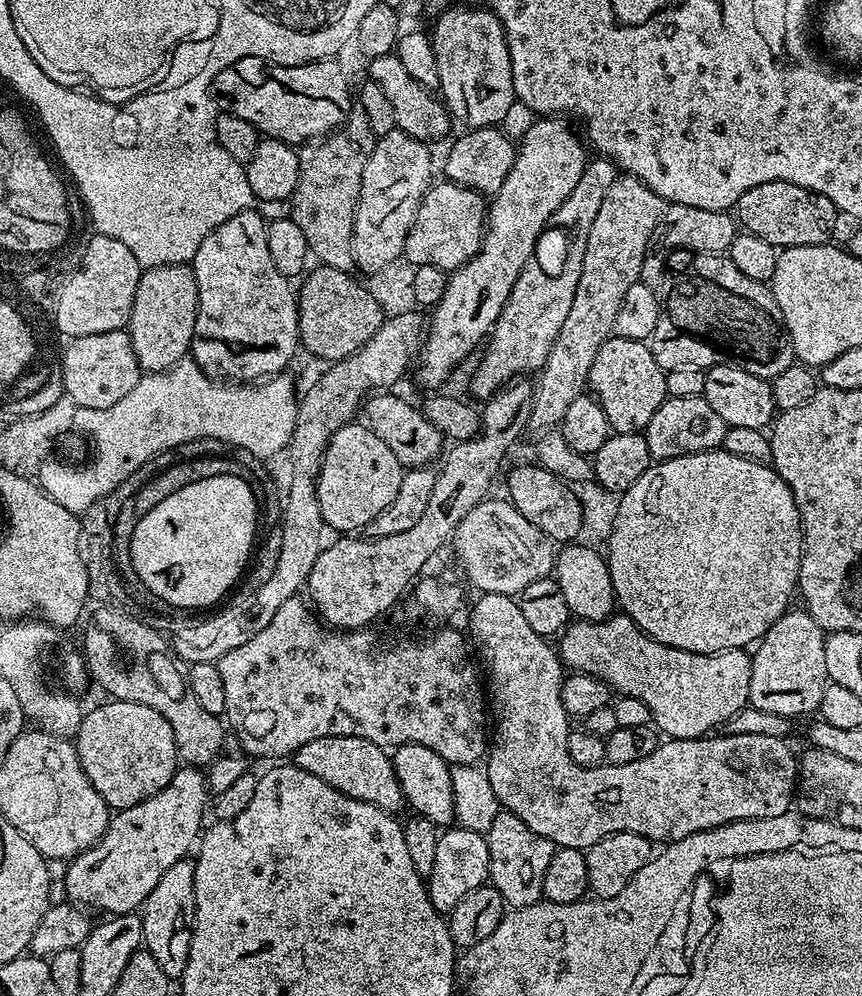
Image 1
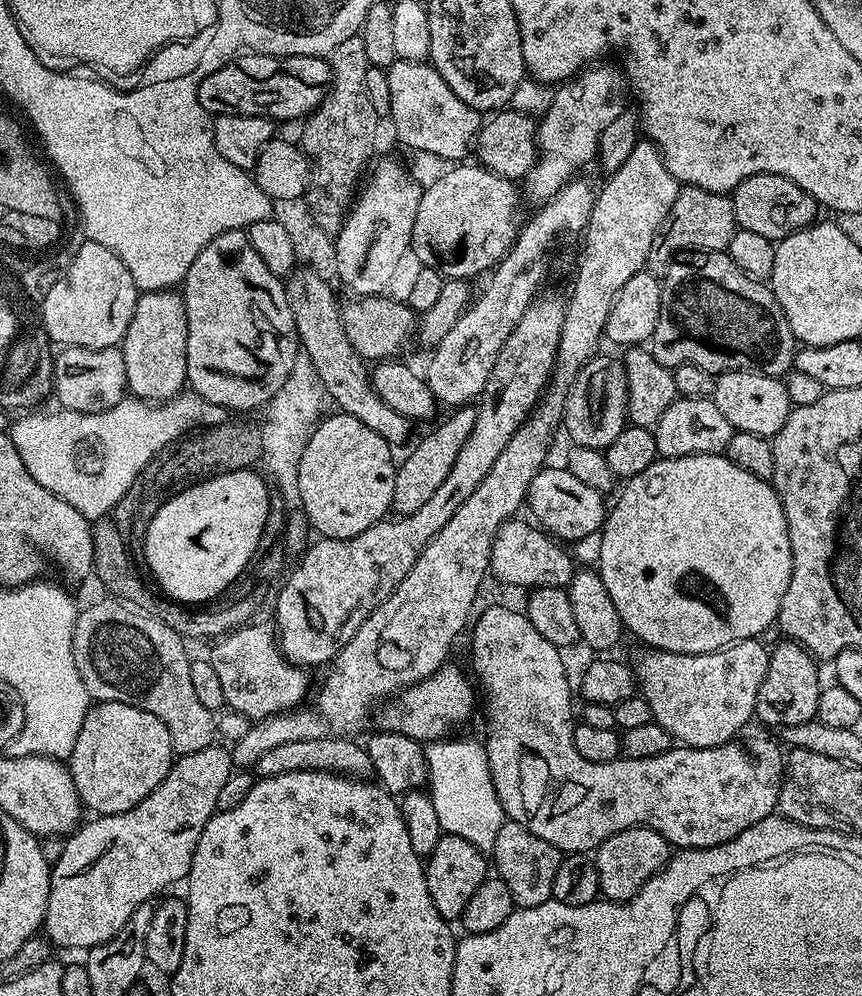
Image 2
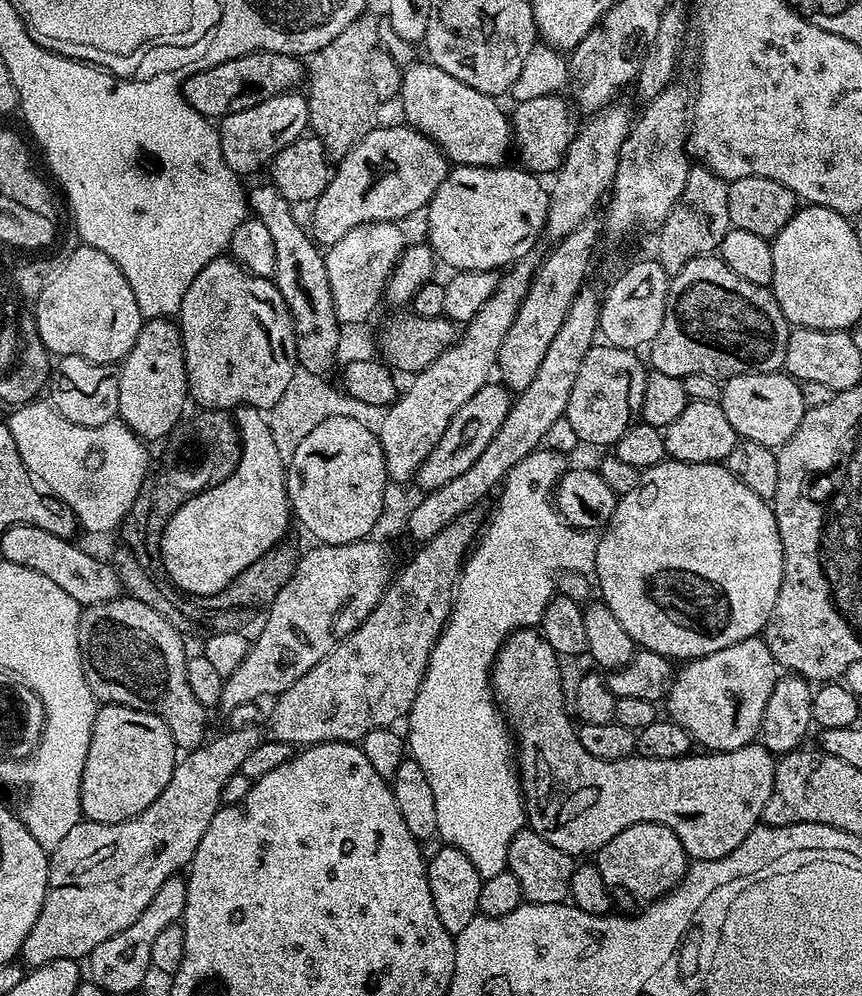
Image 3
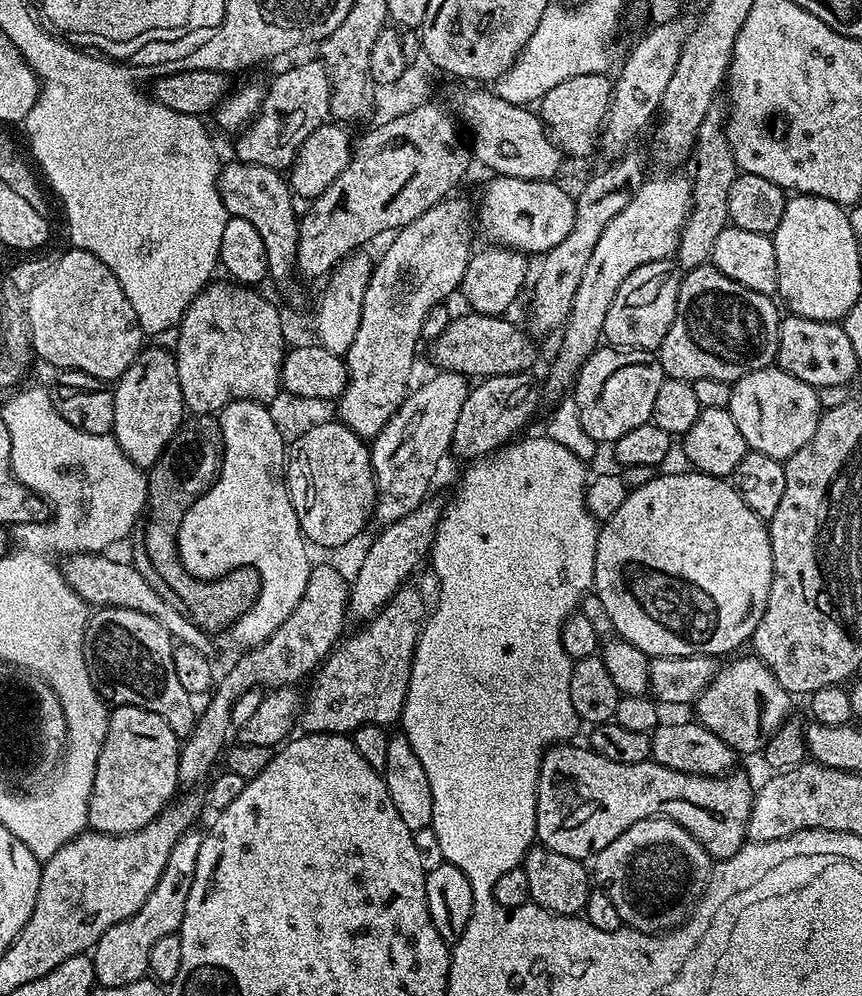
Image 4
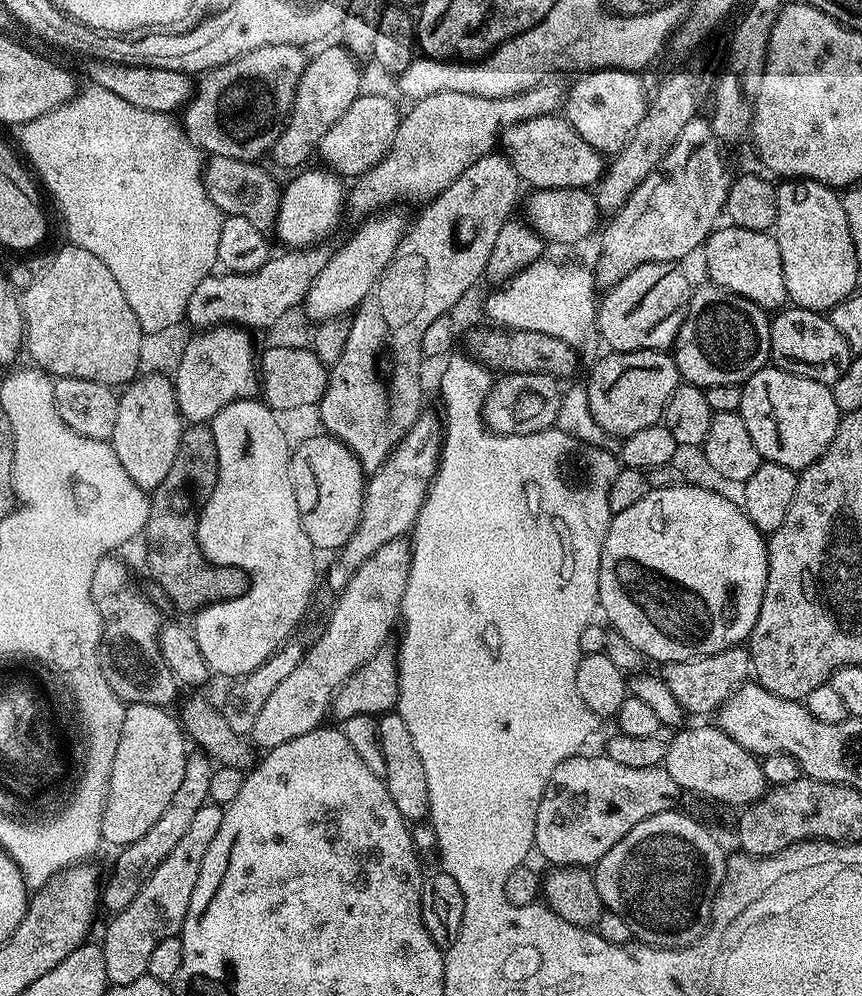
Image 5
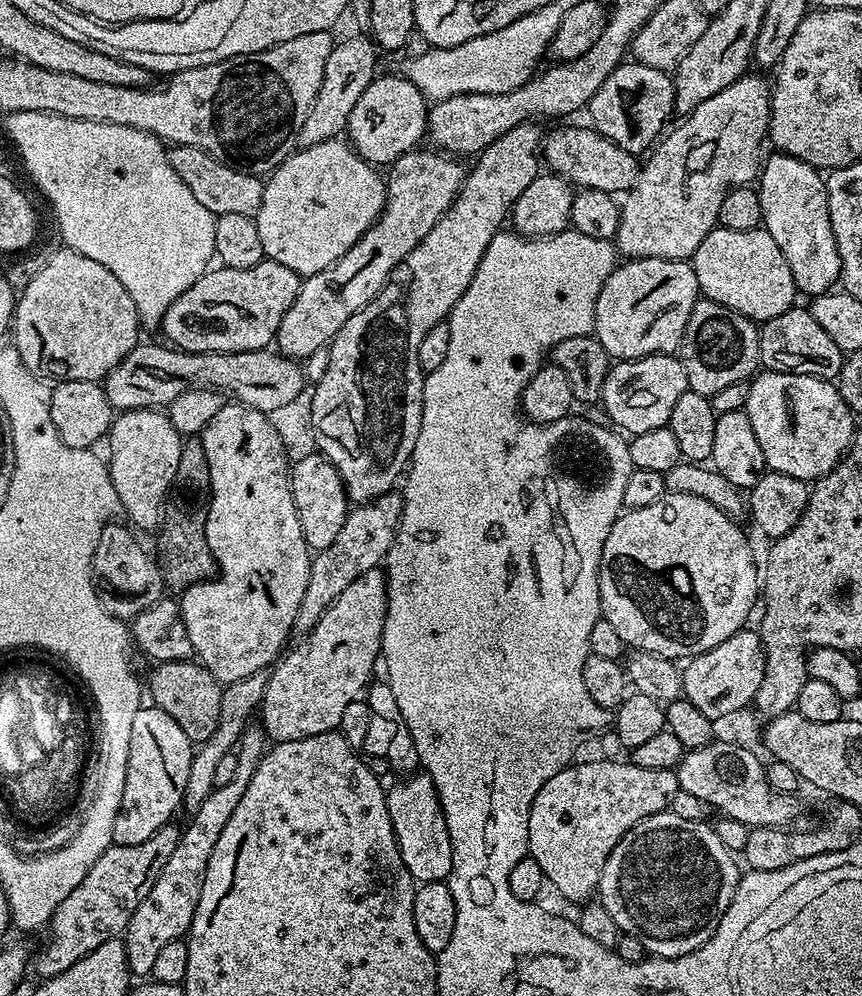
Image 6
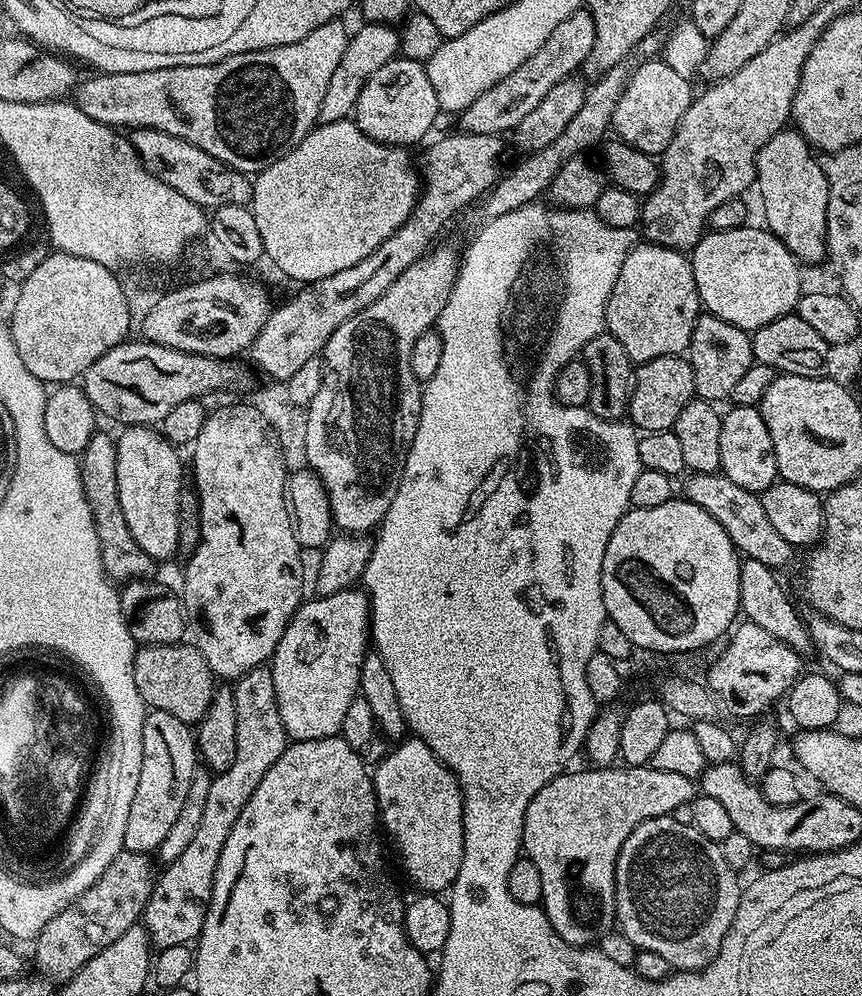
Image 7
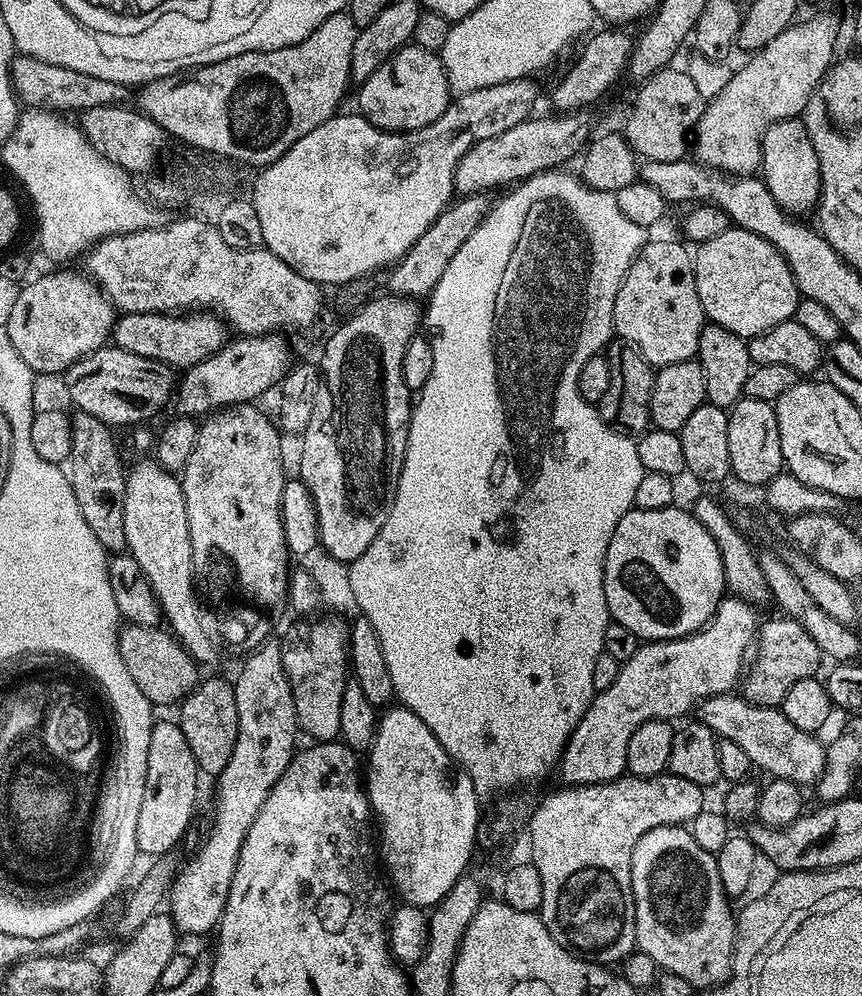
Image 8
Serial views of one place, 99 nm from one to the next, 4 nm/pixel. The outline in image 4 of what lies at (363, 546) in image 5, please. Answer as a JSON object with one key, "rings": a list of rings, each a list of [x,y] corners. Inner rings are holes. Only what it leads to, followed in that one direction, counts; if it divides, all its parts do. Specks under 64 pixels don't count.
{"rings":[[[441,371],[440,376],[428,380],[409,391],[408,396],[398,406],[398,410],[386,422],[384,429],[371,441],[370,451],[372,454],[372,473],[376,479],[376,510],[375,519],[381,525],[398,522],[410,510],[414,510],[429,495],[428,487],[444,460],[444,455],[449,455],[454,438],[454,426],[458,422],[458,414],[462,414],[462,402],[466,402],[470,391],[470,384],[463,376],[456,372]]]}

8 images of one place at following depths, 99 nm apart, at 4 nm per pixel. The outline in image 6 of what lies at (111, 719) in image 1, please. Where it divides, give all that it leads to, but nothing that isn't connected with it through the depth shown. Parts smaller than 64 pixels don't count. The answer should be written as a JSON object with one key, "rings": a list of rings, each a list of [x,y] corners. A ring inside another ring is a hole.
{"rings":[[[141,706],[138,714],[134,714],[134,723],[130,726],[130,758],[126,762],[126,786],[122,790],[122,806],[118,810],[118,818],[114,818],[113,844],[121,846],[138,846],[138,842],[146,842],[146,838],[154,838],[162,826],[173,819],[172,815],[181,811],[184,803],[186,782],[194,770],[192,764],[192,741],[182,734],[182,726],[170,718],[161,708]]]}

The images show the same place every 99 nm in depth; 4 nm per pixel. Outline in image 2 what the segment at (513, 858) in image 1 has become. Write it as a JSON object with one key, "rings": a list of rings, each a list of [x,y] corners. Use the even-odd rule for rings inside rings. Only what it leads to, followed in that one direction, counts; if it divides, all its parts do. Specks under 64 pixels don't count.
{"rings":[[[505,819],[502,830],[498,830],[498,838],[494,838],[494,846],[490,853],[495,875],[510,890],[510,898],[516,908],[542,908],[552,900],[554,874],[558,874],[562,854],[550,842],[538,838],[527,824],[519,824]]]}

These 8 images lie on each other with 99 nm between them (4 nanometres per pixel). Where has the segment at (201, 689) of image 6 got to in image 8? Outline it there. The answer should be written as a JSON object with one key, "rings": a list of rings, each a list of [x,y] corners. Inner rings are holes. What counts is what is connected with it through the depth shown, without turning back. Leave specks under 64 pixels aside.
{"rings":[[[125,623],[118,638],[118,654],[122,654],[122,662],[130,673],[130,678],[134,678],[138,690],[146,694],[146,698],[153,706],[179,705],[185,696],[192,693],[202,676],[197,661],[192,659],[192,655],[184,649],[184,645],[172,635],[171,631],[160,626]]]}

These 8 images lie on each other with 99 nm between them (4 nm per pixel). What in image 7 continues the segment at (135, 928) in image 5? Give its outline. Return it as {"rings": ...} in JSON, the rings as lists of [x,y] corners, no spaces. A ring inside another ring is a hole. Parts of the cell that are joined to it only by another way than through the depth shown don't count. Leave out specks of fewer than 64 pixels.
{"rings":[[[268,666],[258,668],[249,668],[246,674],[242,674],[231,685],[232,697],[234,698],[234,710],[236,711],[236,741],[238,747],[234,749],[234,763],[230,766],[230,770],[225,772],[217,772],[210,782],[210,795],[206,797],[206,807],[202,814],[202,819],[198,825],[198,830],[194,833],[194,839],[191,840],[190,846],[186,846],[186,850],[182,850],[179,858],[174,858],[174,862],[167,865],[163,869],[164,873],[159,873],[158,879],[153,883],[152,893],[144,907],[142,917],[142,926],[148,931],[148,938],[153,949],[159,950],[166,946],[182,946],[183,944],[191,945],[197,939],[202,930],[202,922],[206,918],[206,910],[210,906],[210,894],[214,886],[214,874],[218,870],[218,858],[222,858],[222,846],[226,846],[226,838],[230,838],[230,830],[234,830],[234,822],[238,822],[238,814],[242,814],[242,810],[246,806],[246,802],[250,802],[250,794],[254,794],[254,790],[258,790],[258,782],[262,782],[262,778],[266,778],[266,770],[270,770],[270,766],[274,766],[274,762],[278,762],[278,758],[282,758],[282,754],[288,749],[289,739],[286,730],[282,726],[282,718],[278,718],[278,702],[274,698],[274,678],[272,677],[272,669]]]}

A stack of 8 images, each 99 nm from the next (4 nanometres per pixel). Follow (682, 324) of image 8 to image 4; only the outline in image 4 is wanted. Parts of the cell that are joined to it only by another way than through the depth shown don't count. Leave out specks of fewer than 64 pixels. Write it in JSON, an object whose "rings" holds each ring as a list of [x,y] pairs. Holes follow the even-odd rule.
{"rings":[[[671,259],[638,266],[622,282],[614,302],[610,302],[610,310],[606,310],[603,339],[617,348],[659,349],[666,330],[670,330],[670,322],[674,322],[681,279],[681,269]]]}

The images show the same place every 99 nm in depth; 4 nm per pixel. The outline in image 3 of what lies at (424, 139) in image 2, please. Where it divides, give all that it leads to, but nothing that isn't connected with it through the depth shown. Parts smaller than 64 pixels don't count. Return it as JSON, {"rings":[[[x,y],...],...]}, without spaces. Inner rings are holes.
{"rings":[[[431,62],[409,64],[403,69],[403,73],[398,105],[400,104],[401,110],[404,111],[403,119],[408,127],[417,128],[422,134],[426,134],[444,151],[444,155],[453,165],[494,168],[507,161],[504,159],[507,158],[508,152],[510,156],[510,149],[514,144],[512,121],[509,113],[500,109],[501,101],[497,97],[482,94],[482,90],[474,90],[474,86],[466,86],[466,82],[458,82],[454,74],[446,74],[446,70]]]}

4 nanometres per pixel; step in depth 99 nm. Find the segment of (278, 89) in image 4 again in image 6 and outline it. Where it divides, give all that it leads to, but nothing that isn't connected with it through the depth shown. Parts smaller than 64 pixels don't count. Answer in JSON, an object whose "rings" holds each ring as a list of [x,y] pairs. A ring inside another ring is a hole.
{"rings":[[[367,35],[364,36],[352,36],[341,44],[340,41],[333,43],[330,58],[326,58],[326,74],[322,78],[318,98],[314,106],[310,106],[310,114],[306,114],[306,122],[302,122],[296,135],[297,149],[335,140],[347,129],[350,110],[354,110],[358,98],[362,98],[362,90],[366,90],[366,86],[370,86],[370,82],[378,75],[376,69],[378,49]]]}

